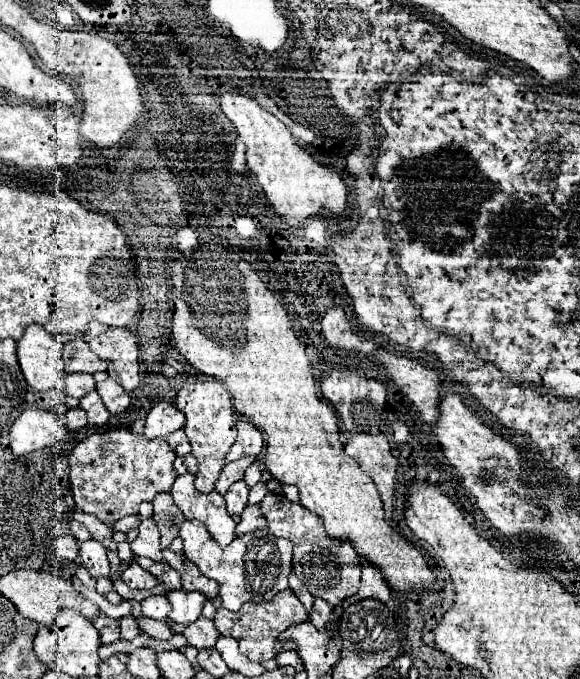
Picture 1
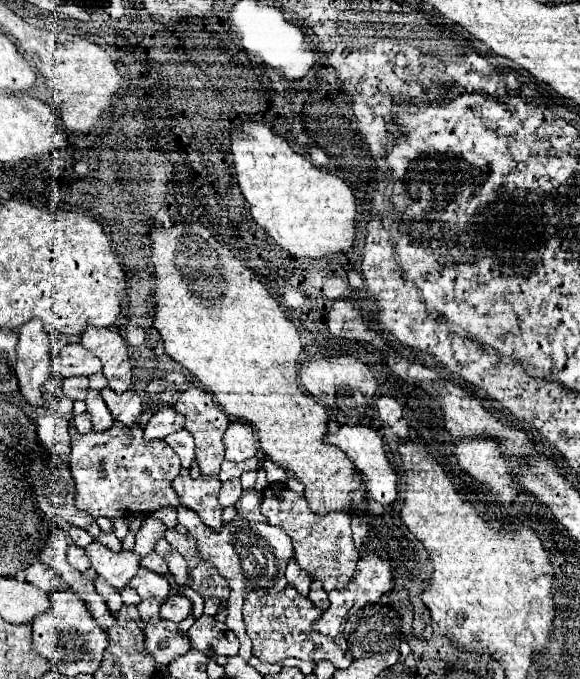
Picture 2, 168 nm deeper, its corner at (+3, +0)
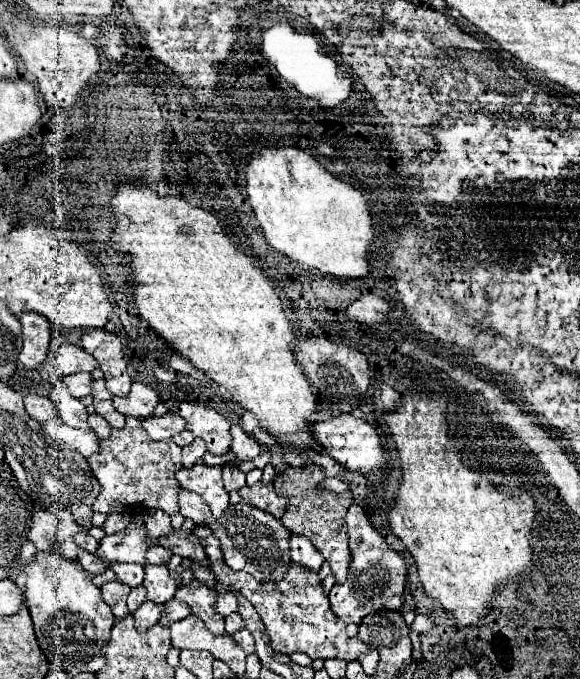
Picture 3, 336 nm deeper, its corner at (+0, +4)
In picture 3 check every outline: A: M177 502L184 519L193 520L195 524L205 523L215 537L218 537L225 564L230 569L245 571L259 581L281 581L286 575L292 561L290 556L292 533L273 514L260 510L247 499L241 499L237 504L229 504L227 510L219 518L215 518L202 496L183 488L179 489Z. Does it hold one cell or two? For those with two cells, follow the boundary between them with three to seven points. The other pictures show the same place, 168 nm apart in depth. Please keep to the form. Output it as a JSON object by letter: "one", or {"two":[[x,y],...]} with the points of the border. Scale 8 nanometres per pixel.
{"A":"one"}

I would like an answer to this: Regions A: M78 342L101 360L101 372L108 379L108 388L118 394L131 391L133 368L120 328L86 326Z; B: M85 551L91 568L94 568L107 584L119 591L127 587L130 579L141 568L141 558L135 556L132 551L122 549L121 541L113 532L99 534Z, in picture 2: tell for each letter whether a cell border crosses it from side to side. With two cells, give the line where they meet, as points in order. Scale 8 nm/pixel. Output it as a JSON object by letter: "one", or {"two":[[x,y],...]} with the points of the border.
{"A":"one","B":{"two":[[96,540],[113,551],[122,551]]}}

